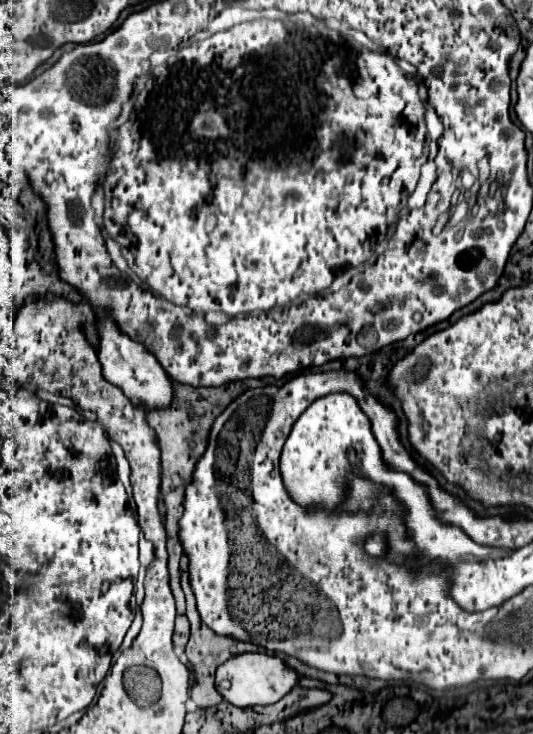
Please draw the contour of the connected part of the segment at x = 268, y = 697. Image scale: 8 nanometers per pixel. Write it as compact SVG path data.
M245 652L245 656L233 656L233 662L221 664L219 672L217 672L217 686L221 686L223 678L227 678L231 682L229 688L219 690L223 694L223 698L239 708L245 706L259 706L259 704L273 704L277 700L281 700L295 684L297 684L297 672L289 666L285 666L285 662L279 656L269 656L269 654L251 654Z

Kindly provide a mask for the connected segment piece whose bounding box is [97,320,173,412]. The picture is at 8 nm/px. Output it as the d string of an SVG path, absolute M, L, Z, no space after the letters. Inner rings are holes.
M97 320L97 326L99 326L99 338L101 338L97 356L103 366L103 376L111 384L119 386L135 406L143 406L147 412L155 408L165 408L167 404L171 404L173 382L163 370L163 366L157 362L157 358L149 354L143 344L137 344L129 340L125 334L121 334L111 320Z

